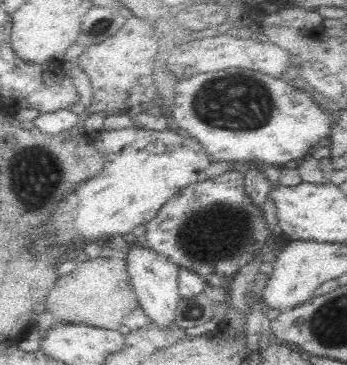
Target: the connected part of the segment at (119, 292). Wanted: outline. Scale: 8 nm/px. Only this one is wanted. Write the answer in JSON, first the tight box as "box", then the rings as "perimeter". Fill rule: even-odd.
{"box":[46,253,139,330],"perimeter":[[[121,253],[113,258],[88,259],[77,262],[77,269],[65,277],[58,277],[46,297],[46,311],[53,313],[57,323],[85,323],[91,327],[115,330],[121,327],[125,315],[139,307],[126,260]]]}

